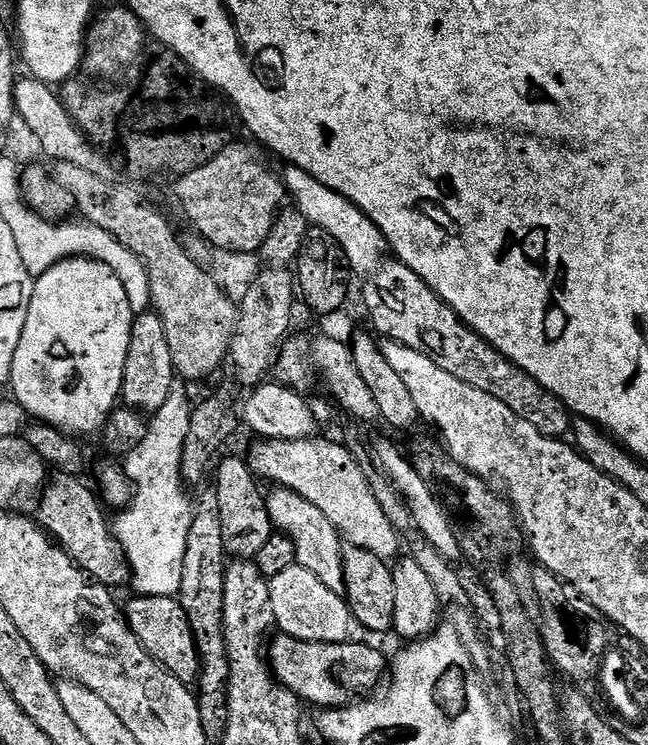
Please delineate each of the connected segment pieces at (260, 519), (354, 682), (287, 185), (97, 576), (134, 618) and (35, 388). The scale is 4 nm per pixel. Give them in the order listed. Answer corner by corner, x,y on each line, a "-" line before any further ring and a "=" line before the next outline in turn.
236,456
221,459
215,472
214,487
218,494
218,514
222,514
224,551
232,558
255,560
258,550
262,550
274,535
268,502
265,493
260,493
261,481
250,470
247,459
240,457
239,460
=
276,634
267,645
266,659
276,682
289,688
305,705
317,704
320,710
339,710
361,698
371,697
386,676
386,656
384,660
383,654
368,644
352,643
306,642
=
291,166
285,169
282,172
282,184
290,200
292,196
291,203
305,216
309,225
326,230
326,234
330,234
330,238
334,238
334,242
342,246
348,259
348,267
357,277
367,278
378,271
380,265
385,263
386,253
389,251
388,243
384,241
384,235
380,233
378,226
374,226
374,222
370,222
370,218
366,218
366,214
362,214
362,210
358,210
354,202
330,190
330,186
322,186
322,182
306,174
306,170
=
56,472
54,478
49,479
39,493
40,505
36,508
34,519
95,583
102,584
109,590
117,590
116,588
129,583
132,567
116,541
116,533
109,517
108,520
104,517
105,509
97,493
92,493
80,479
79,475
70,472
=
133,595
133,600
126,604
126,619
130,630
142,642
142,646
155,658
163,668
170,670
174,678
181,680
183,684
191,685
200,674
200,652
196,648
196,639
190,630
190,622
186,618
186,610
182,610
179,599
176,596
142,596
=
85,256
58,262
46,270
46,274
35,277
26,326
22,326
22,338
18,338
18,350
14,350
11,395
33,421
48,424
65,436
81,438
95,432
97,435
121,399
133,319
126,286
122,286
122,278
118,278
110,266
98,260
87,260

